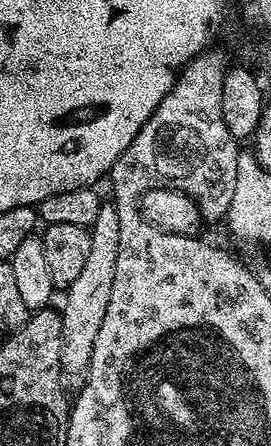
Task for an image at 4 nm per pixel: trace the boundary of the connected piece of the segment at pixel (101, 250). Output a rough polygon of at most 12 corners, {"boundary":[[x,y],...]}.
{"boundary":[[100,205],[61,305],[68,379],[87,373],[113,292],[121,224]]}

